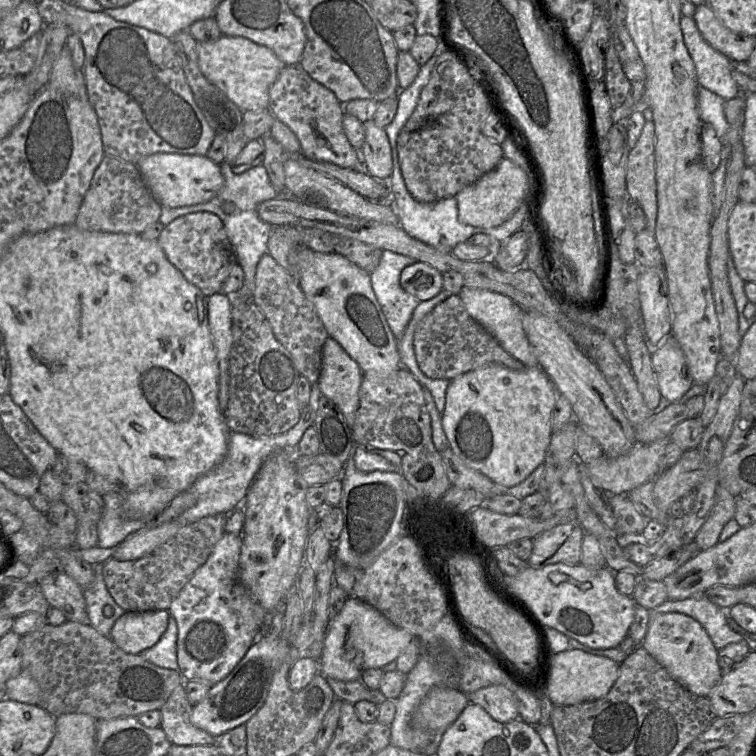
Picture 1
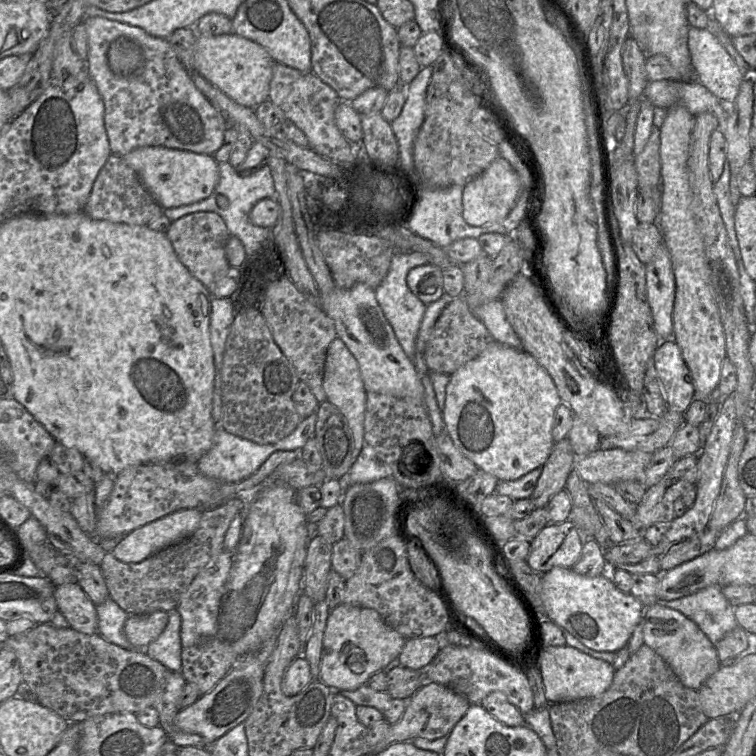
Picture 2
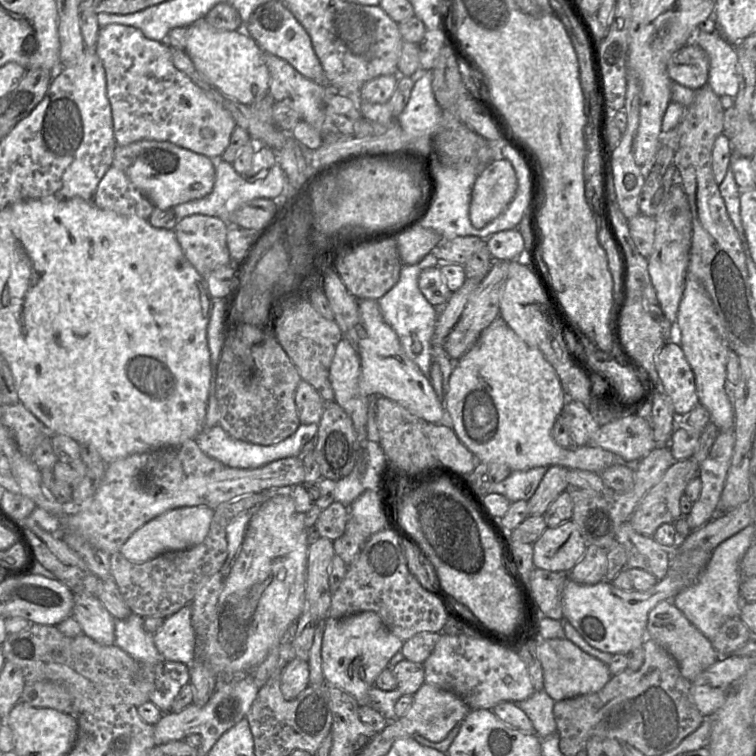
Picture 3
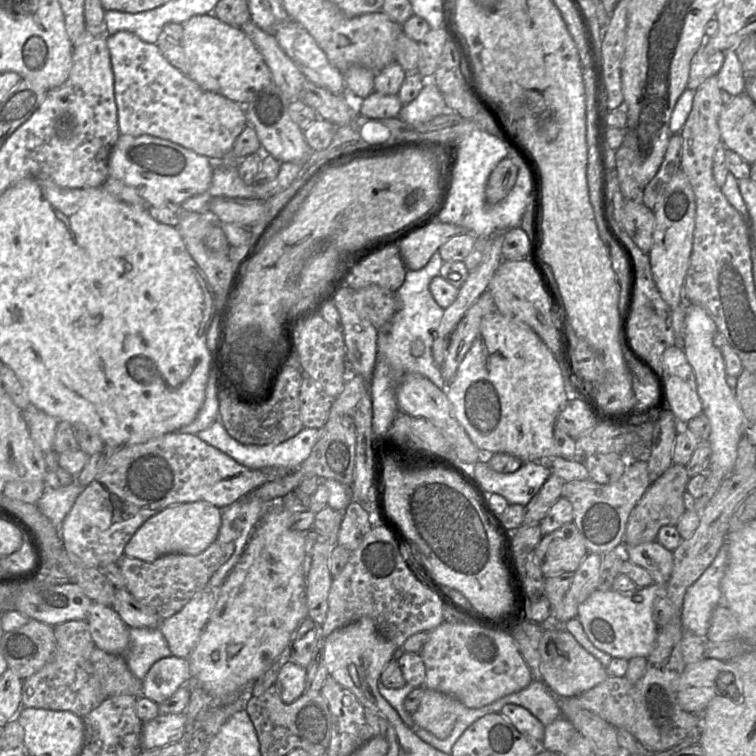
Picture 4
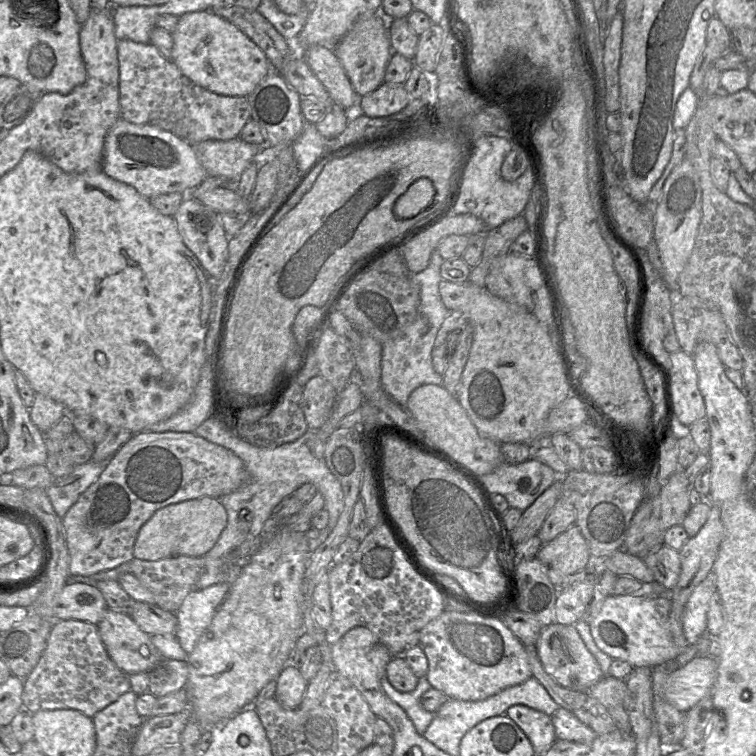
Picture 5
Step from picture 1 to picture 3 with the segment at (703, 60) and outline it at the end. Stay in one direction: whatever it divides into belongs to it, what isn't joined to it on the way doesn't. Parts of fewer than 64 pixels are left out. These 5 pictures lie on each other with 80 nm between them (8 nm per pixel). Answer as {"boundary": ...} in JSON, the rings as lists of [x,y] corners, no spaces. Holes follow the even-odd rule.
{"boundary":[[[697,31],[693,37],[709,57],[707,85],[719,97],[728,95],[735,98],[739,91],[739,62],[733,45],[721,35]]]}

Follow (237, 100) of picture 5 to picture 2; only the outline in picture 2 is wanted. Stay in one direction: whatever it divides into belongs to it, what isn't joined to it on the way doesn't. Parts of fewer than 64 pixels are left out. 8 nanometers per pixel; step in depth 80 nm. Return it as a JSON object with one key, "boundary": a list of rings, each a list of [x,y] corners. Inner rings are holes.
{"boundary":[[[86,16],[83,23],[88,38],[86,68],[104,103],[104,125],[111,153],[123,157],[141,147],[165,147],[213,156],[223,143],[226,120],[194,85],[168,40],[103,17]]]}

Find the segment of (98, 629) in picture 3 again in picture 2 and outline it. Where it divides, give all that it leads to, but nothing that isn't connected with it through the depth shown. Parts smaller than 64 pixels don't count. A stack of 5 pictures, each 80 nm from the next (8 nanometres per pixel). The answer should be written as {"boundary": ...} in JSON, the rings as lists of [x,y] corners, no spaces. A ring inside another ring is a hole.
{"boundary":[[[78,583],[56,586],[54,597],[58,611],[67,619],[71,628],[88,635],[98,633],[96,605]]]}

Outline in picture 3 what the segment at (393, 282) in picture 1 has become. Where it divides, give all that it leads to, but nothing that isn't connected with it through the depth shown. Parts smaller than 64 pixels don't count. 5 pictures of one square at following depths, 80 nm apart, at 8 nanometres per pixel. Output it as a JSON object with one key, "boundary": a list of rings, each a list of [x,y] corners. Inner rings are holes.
{"boundary":[[[429,253],[417,264],[402,265],[398,282],[376,300],[383,320],[395,332],[404,353],[427,378],[432,364],[431,340],[439,312],[419,290],[418,277],[421,271],[432,267],[439,267],[439,259],[434,253]]]}

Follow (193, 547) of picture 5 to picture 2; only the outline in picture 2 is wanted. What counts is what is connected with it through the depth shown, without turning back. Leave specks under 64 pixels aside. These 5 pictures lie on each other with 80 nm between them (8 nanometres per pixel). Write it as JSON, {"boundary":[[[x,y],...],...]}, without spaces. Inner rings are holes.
{"boundary":[[[181,509],[143,525],[124,536],[111,553],[121,562],[139,563],[190,536],[202,511],[207,510]]]}

